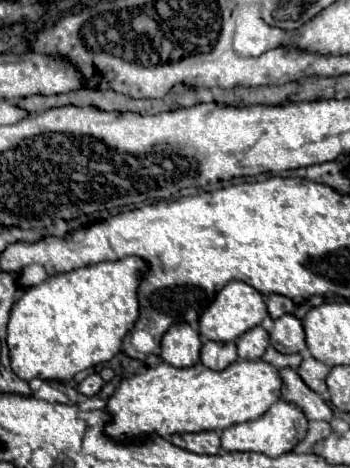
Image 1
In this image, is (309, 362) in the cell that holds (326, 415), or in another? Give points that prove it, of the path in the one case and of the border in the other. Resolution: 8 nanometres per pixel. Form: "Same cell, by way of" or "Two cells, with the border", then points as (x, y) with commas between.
Two cells, with the border (297, 371), (302, 381), (312, 391), (326, 397)

